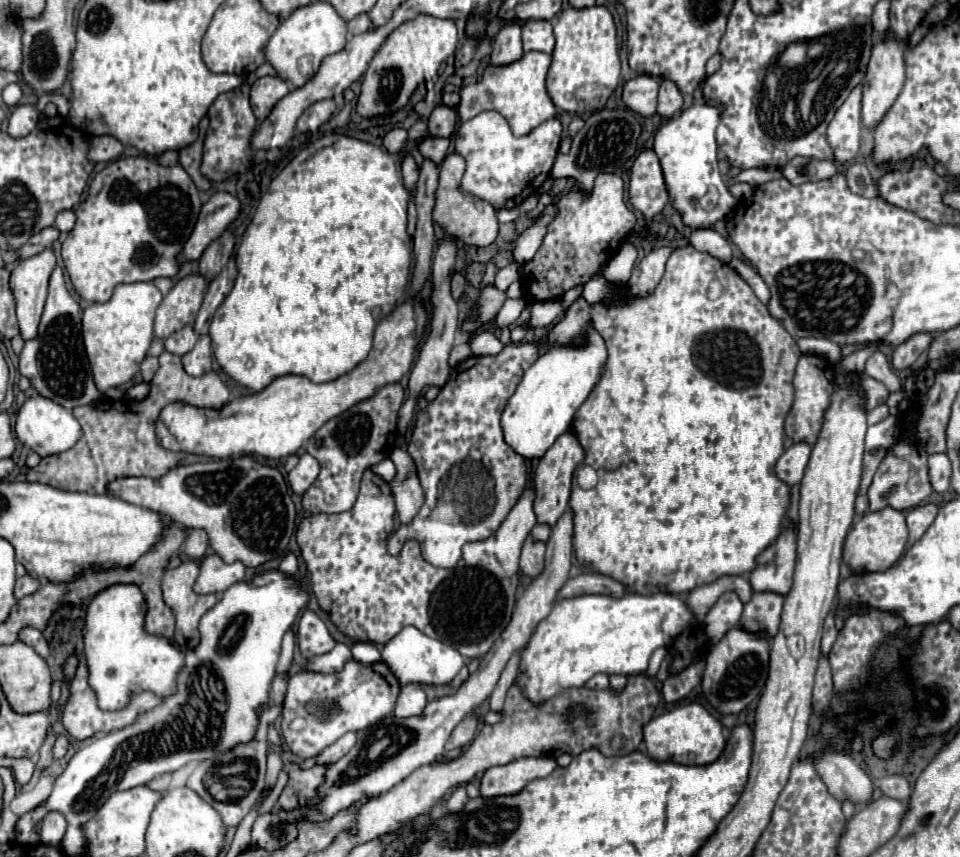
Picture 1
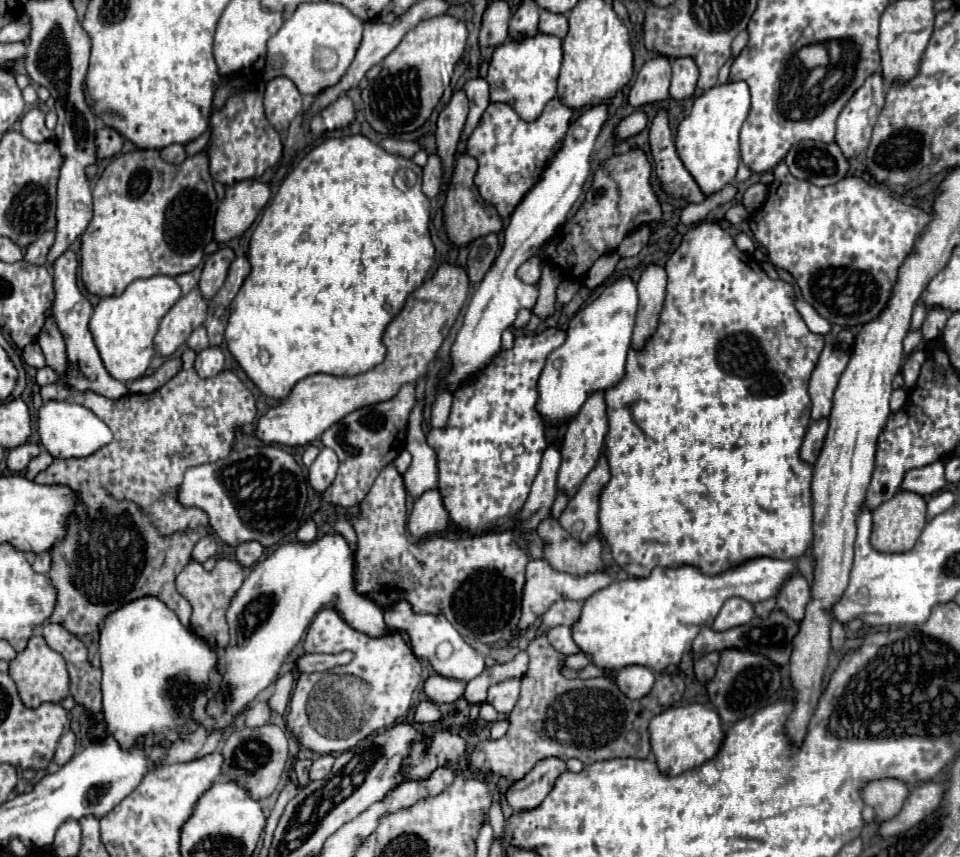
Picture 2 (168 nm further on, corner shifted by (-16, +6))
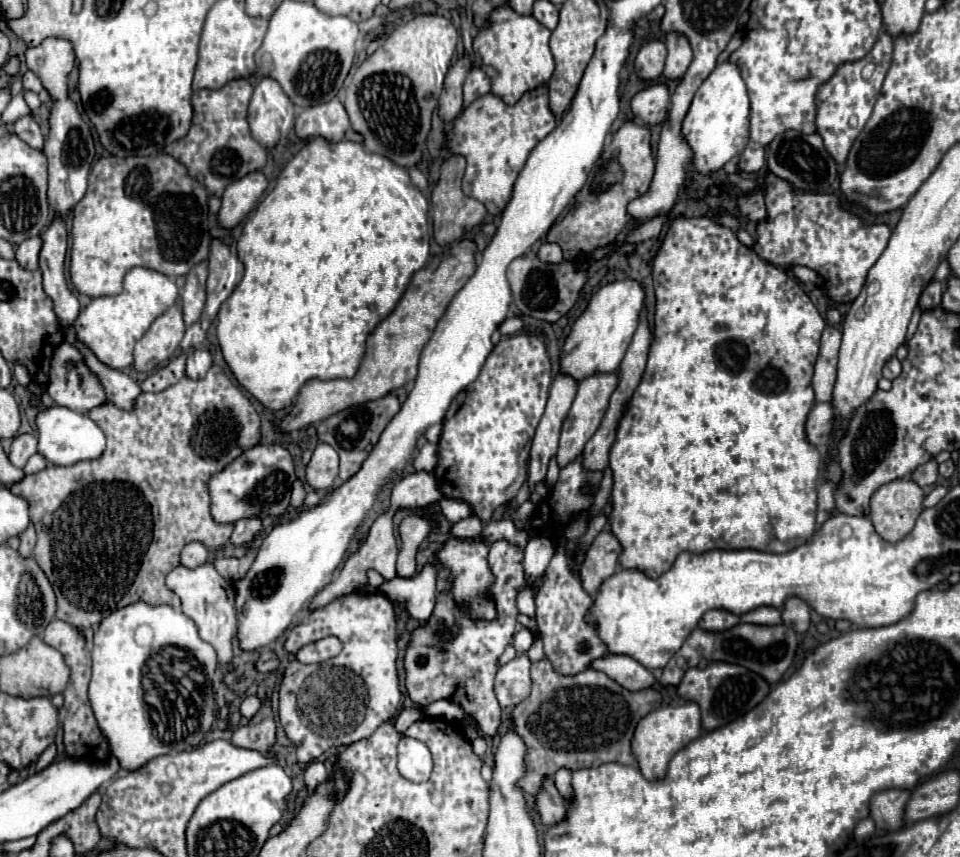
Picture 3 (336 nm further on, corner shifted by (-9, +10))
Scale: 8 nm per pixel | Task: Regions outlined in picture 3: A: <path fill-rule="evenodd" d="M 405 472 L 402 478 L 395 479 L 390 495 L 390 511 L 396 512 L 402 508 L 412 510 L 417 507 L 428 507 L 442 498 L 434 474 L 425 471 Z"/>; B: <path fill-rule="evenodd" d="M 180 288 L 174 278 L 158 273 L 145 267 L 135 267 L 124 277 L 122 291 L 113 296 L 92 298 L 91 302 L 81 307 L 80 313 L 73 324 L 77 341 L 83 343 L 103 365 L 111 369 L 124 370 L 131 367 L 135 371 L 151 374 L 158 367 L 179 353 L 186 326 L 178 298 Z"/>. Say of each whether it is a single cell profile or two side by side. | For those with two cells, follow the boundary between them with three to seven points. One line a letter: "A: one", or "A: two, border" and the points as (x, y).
A: one
B: two, border (177, 304), (169, 306), (134, 343), (132, 366)

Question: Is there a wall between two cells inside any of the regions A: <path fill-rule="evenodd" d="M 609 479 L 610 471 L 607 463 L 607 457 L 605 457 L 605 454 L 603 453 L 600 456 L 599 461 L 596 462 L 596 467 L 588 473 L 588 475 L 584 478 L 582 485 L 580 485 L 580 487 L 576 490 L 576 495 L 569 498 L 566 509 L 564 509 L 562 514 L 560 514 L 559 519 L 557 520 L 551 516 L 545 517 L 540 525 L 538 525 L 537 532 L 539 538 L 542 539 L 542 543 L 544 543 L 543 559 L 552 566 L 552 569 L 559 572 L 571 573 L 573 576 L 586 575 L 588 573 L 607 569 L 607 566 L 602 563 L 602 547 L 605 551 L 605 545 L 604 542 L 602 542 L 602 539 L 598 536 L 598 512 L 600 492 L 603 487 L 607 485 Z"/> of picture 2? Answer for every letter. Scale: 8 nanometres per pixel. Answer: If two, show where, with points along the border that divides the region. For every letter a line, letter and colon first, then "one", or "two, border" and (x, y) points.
A: two, border (556, 520), (580, 542), (587, 541), (593, 535), (597, 535)

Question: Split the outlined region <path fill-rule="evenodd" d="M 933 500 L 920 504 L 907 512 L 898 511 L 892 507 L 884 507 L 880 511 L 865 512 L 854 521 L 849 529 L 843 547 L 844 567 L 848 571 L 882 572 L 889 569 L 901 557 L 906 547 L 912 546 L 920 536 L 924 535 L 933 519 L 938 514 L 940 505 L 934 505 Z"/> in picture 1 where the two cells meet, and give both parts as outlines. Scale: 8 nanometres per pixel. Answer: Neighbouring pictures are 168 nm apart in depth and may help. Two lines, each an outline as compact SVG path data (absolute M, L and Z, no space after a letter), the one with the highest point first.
M933 500L927 501L905 512L909 531L907 547L920 539L920 536L924 535L926 529L933 523L933 519L936 518L940 505L934 505L932 502Z
M884 507L880 511L865 512L863 516L854 521L849 529L843 547L844 567L848 565L848 571L882 572L889 569L907 547L909 531L906 515L892 507Z

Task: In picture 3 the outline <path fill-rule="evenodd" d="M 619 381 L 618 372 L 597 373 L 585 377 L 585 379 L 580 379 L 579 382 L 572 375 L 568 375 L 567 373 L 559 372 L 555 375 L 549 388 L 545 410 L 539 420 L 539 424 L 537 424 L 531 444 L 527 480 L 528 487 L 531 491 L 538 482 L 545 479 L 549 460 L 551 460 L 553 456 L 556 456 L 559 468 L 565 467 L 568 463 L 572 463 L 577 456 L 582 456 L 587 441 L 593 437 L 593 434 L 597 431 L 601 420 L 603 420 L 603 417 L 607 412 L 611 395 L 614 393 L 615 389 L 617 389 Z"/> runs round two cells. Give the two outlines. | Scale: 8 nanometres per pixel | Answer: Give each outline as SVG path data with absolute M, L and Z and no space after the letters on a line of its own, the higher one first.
M559 372L555 375L555 378L552 379L547 396L547 404L545 405L545 410L539 420L539 424L537 424L531 444L527 480L528 487L531 491L535 488L535 485L537 485L538 482L545 479L549 460L551 460L553 456L556 456L564 419L566 419L566 415L569 413L569 410L571 410L571 404L575 399L577 391L578 381L572 375Z
M618 372L597 373L585 377L585 379L580 379L578 391L571 404L571 410L569 410L566 419L564 419L560 433L560 441L556 453L556 461L558 461L559 468L572 463L577 456L582 456L587 441L593 437L607 412L611 395L617 389L619 381Z

